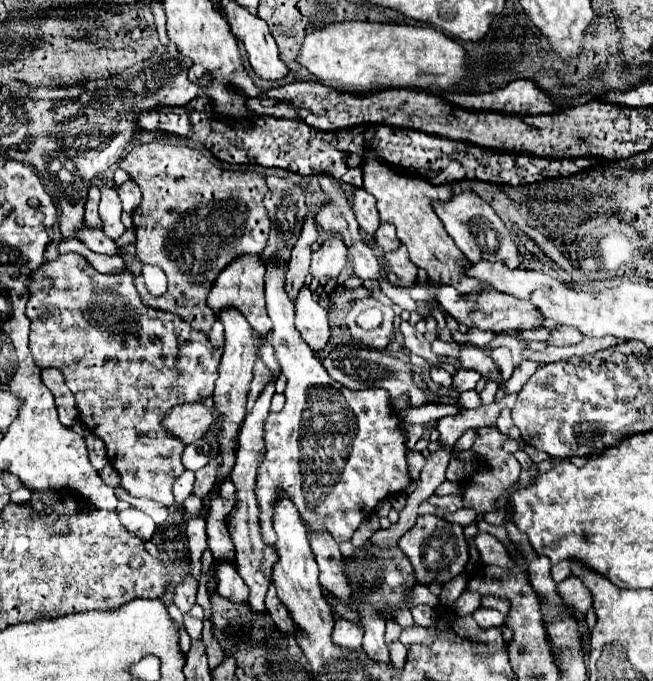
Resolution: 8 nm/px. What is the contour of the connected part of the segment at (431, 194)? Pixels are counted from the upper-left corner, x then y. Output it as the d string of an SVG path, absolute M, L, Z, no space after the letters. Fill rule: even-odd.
M371 152L365 154L365 162L367 164L363 164L363 184L365 190L375 196L381 220L397 228L397 236L403 242L403 246L407 246L411 260L427 272L427 278L431 282L437 282L437 286L441 284L453 286L461 296L493 290L493 286L477 282L475 278L469 278L465 274L465 266L471 266L471 262L465 260L465 254L455 246L453 238L449 238L441 220L433 212L433 202L447 202L449 198L453 198L453 188L449 184L431 186L423 178L403 176L385 166L383 162L379 162Z

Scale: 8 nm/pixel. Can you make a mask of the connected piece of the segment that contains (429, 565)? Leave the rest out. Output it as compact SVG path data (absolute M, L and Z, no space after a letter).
M431 514L417 518L417 524L399 540L399 548L413 564L415 576L421 584L447 584L453 576L465 570L469 556L467 538L463 536L463 526L451 524Z

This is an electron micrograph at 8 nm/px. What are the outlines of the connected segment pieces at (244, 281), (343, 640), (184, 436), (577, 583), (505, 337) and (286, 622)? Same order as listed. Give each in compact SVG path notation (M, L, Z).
M241 256L237 258L235 262L231 262L219 276L217 276L217 282L213 284L211 292L209 292L209 300L207 304L213 308L215 316L221 314L221 310L225 308L233 308L237 312L241 312L247 322L251 324L251 330L257 338L265 338L271 334L271 322L269 322L269 316L267 316L267 310L265 310L265 264L261 262L259 256Z
M337 618L335 628L333 628L335 644L353 650L353 648L361 648L361 640L363 640L363 630L359 628L359 624L345 618Z
M201 402L193 404L179 404L169 410L169 416L165 416L163 422L165 430L179 438L185 446L203 438L203 434L211 426L211 412Z
M569 576L563 582L559 582L557 588L559 588L559 594L561 594L561 598L563 598L563 602L567 606L573 606L577 612L587 614L587 610L591 608L593 600L591 600L589 588L579 578Z
M499 334L487 348L495 348L495 346L505 346L505 348L509 348L513 354L517 354L517 348L523 346L523 344L521 344L519 338L511 336L511 334Z
M270 585L265 598L265 605L275 627L285 634L295 634L297 627L287 608L281 604L274 585Z

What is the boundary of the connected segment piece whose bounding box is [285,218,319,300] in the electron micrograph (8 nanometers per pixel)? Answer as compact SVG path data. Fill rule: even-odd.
M307 218L301 230L301 236L291 252L291 260L285 274L285 290L293 300L297 298L297 292L301 290L301 286L305 286L305 278L309 274L309 262L311 262L311 246L317 238L319 238L317 222L313 218Z

